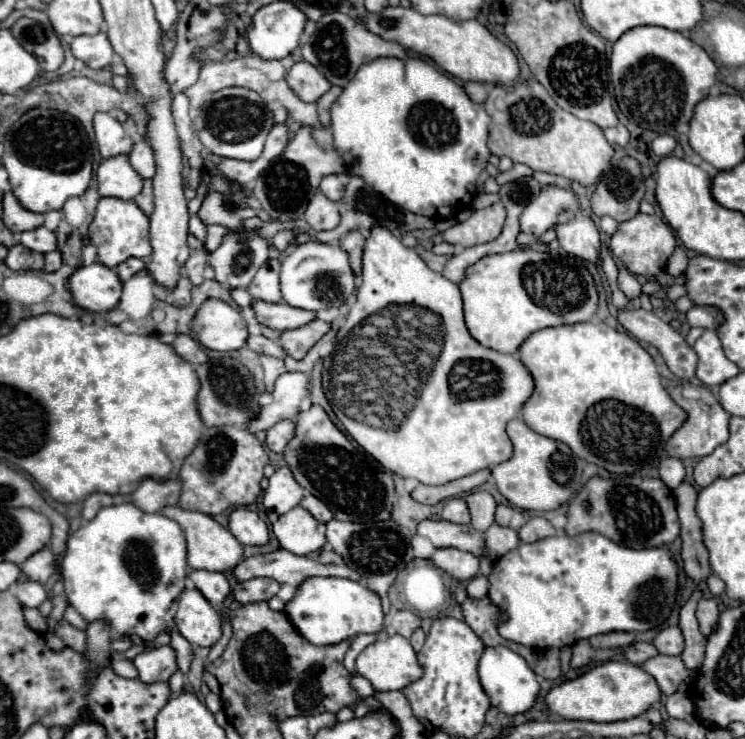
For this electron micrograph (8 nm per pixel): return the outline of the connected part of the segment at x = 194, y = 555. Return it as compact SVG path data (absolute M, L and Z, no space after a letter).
M162 507L160 513L174 519L182 527L188 543L188 565L192 569L208 569L224 573L228 569L234 569L242 561L242 545L238 543L238 539L220 523L216 523L210 515L198 511L184 511L180 507Z

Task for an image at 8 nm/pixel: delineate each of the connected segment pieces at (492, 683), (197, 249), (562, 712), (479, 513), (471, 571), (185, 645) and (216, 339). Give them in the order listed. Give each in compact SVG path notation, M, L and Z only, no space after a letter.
M486 647L478 663L478 677L492 707L500 709L508 717L514 717L516 713L524 713L532 709L540 693L540 685L536 681L534 671L526 665L526 661L518 653L510 651L508 647Z
M188 235L188 247L190 247L190 257L188 257L184 269L186 269L188 279L194 285L200 285L204 281L204 269L208 265L208 259L206 259L208 253L206 253L204 245L194 235Z
M608 661L596 665L588 673L566 681L554 687L546 695L546 705L552 713L564 719L584 719L584 721L598 721L598 723L612 723L638 717L646 713L654 703L662 699L662 691L656 685L656 679L646 673L642 667L622 661Z
M474 491L464 497L470 515L472 515L472 527L476 531L486 531L494 523L494 511L496 511L496 501L490 493L486 491Z
M436 549L434 557L432 557L434 565L440 567L442 571L446 571L450 577L458 579L458 581L468 581L476 575L478 571L478 557L468 553L468 551L460 551L460 549Z
M172 627L172 641L170 645L176 649L178 653L178 667L182 673L188 673L190 661L192 661L192 645L180 635L180 631L176 627Z
M206 299L194 315L192 331L206 349L234 351L246 345L248 329L240 311L226 301Z

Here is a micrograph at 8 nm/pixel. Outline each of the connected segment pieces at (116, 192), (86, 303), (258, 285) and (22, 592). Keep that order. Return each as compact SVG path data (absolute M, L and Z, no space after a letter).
M126 155L104 159L96 171L100 197L116 197L122 201L134 199L142 191L142 177L132 169Z
M82 265L68 277L68 289L78 307L88 311L110 311L122 295L122 281L116 271L102 265Z
M268 259L248 285L248 293L254 299L268 301L268 303L280 303L282 293L280 293L280 261L278 259Z
M24 581L16 585L16 597L22 603L22 607L40 607L46 599L46 589L42 583Z

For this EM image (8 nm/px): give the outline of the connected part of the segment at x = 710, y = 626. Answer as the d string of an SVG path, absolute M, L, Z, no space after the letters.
M700 599L698 601L698 609L696 609L696 617L700 623L700 631L708 637L710 633L714 633L718 629L718 603L714 599Z

